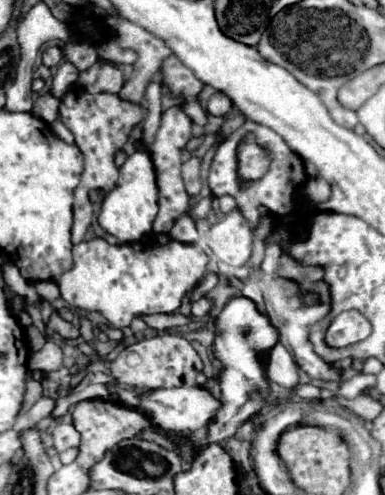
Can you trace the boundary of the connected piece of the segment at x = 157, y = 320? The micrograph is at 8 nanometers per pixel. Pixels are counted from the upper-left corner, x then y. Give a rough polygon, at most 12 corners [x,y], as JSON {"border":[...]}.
{"border":[[147,314],[139,316],[151,328],[165,332],[167,326],[188,324],[182,314]]}

